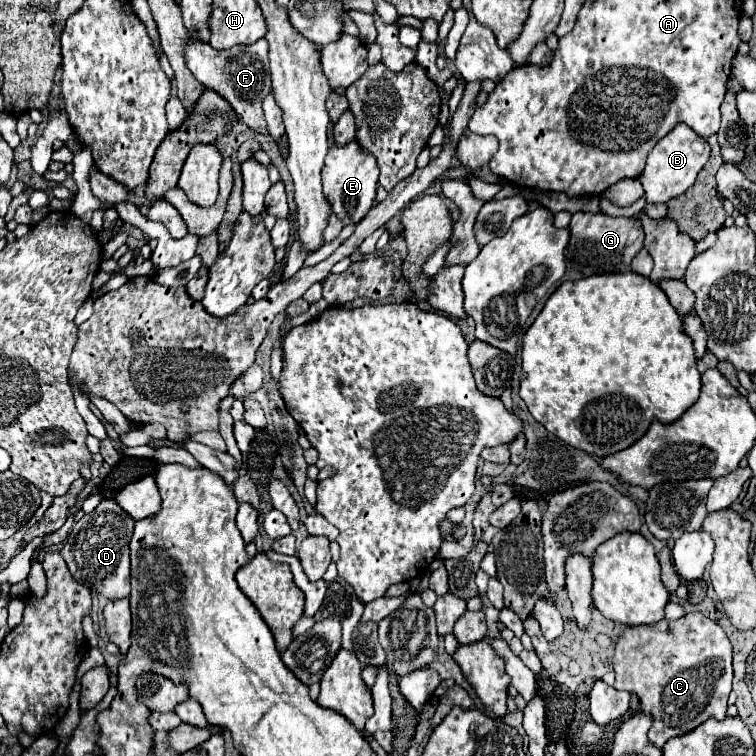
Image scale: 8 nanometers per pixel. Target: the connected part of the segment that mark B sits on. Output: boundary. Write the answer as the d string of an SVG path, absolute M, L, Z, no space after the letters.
M679 124L675 130L671 130L661 142L649 152L647 166L643 174L639 176L647 202L667 202L675 196L681 196L697 178L699 170L709 160L709 144L705 138L699 138L699 134L693 134L691 128Z

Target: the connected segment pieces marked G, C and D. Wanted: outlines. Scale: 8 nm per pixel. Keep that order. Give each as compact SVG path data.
M575 212L569 224L571 240L567 246L567 260L583 276L605 274L605 272L627 272L633 256L643 248L643 228L635 218L611 218L605 214Z
M701 612L685 614L679 620L663 620L651 626L633 626L627 628L619 640L613 656L615 666L615 688L635 692L641 700L641 708L645 714L653 718L653 726L649 730L649 740L663 748L669 738L687 734L689 730L703 724L707 718L725 718L727 716L727 698L731 694L731 642L723 628Z
M103 500L99 506L77 520L61 548L71 576L89 588L95 588L109 600L129 598L129 540L133 534L135 520L115 500Z

